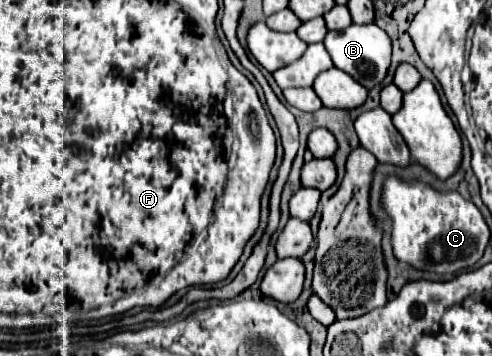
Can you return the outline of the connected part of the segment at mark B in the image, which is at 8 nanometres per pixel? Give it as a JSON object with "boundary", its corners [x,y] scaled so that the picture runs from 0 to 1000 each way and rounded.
{"boundary":[[[715,65],[711,76],[703,76],[695,87],[667,87],[659,126],[675,160],[679,188],[687,188],[687,194],[703,199],[707,211],[715,211],[720,222],[728,222],[728,233],[736,233],[744,250],[768,239],[785,216],[785,199],[793,188],[797,126],[793,126],[793,104],[764,65],[748,65],[748,70]]]}

